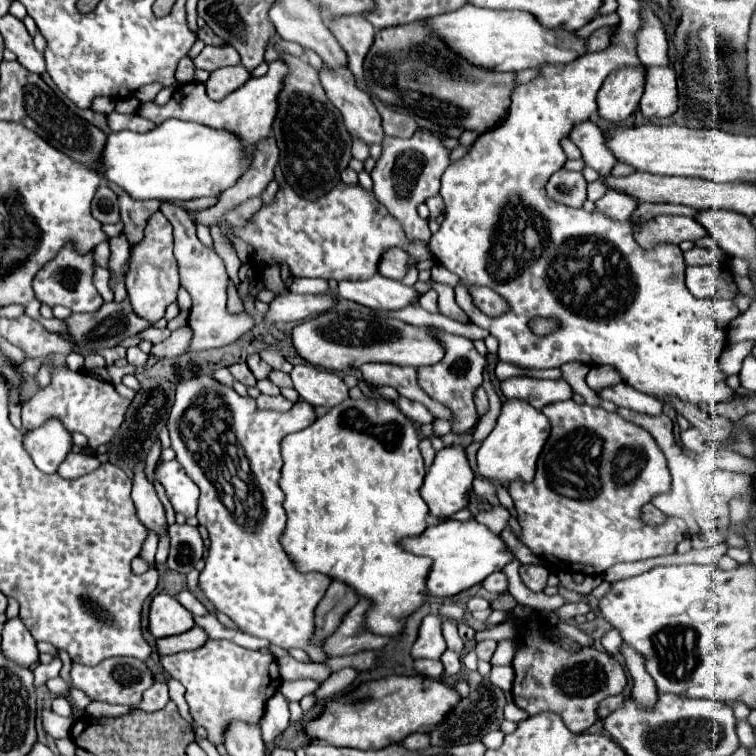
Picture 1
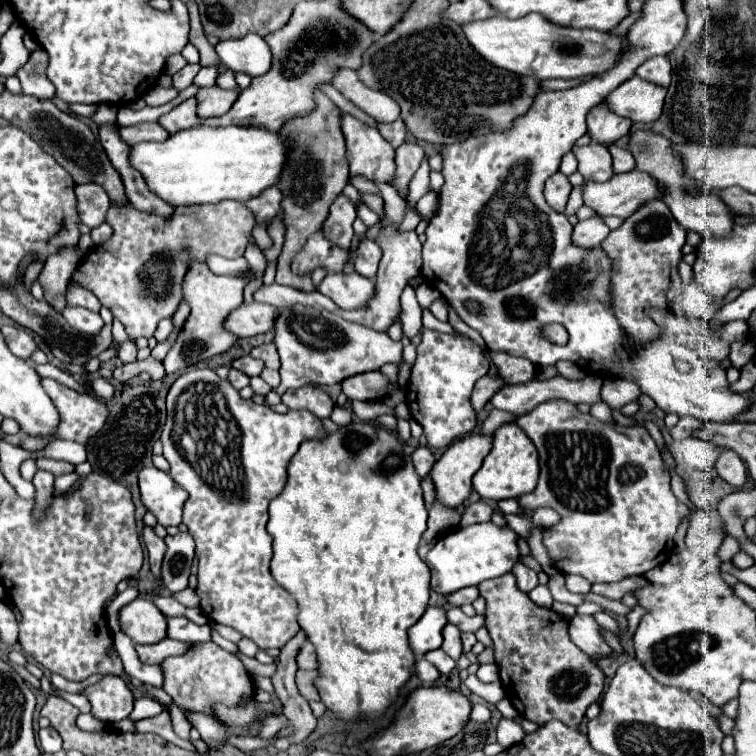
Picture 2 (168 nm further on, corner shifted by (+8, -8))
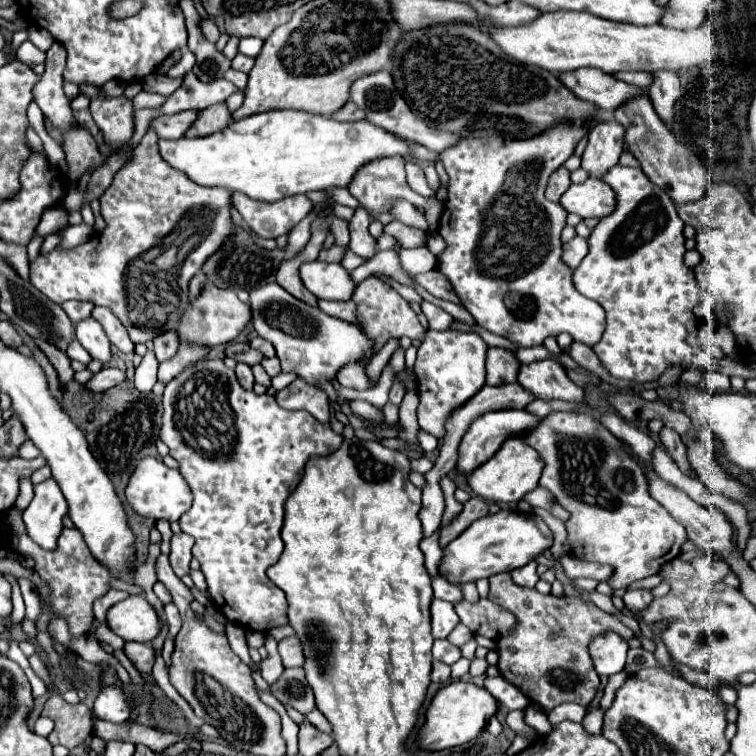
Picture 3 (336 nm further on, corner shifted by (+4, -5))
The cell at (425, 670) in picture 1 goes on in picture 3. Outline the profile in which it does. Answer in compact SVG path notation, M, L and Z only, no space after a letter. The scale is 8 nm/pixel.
M433 661L431 679L433 679L435 683L445 685L445 683L449 683L449 677L451 677L451 667L449 667L449 665L445 665L445 663L441 663L441 661Z

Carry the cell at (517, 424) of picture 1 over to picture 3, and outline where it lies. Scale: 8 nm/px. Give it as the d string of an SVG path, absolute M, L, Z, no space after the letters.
M513 437L513 439L507 439L491 459L487 459L483 465L479 465L477 471L467 475L467 485L471 487L471 491L475 495L483 497L485 501L517 503L529 491L533 491L537 487L541 471L543 471L543 461L541 461L539 453L533 451L533 447L525 445L525 441L521 437Z

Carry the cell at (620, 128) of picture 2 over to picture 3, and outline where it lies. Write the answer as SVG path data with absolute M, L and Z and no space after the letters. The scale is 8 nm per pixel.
M617 121L597 123L589 133L587 149L581 157L581 167L589 173L589 177L603 179L603 175L619 163L619 155L623 151L625 129Z

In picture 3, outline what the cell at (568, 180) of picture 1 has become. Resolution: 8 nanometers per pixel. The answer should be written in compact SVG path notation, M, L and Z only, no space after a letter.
M559 167L551 177L549 177L549 185L547 185L547 199L549 201L559 201L559 197L569 189L571 179L569 179L569 171L565 167Z

